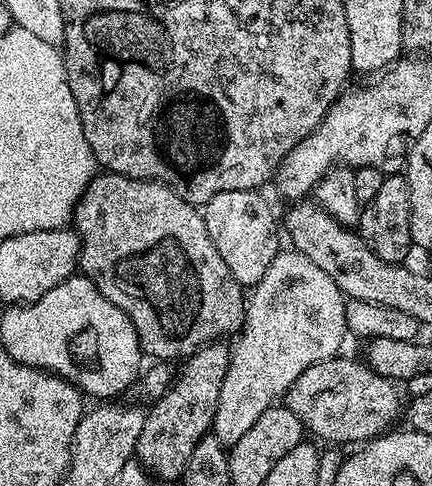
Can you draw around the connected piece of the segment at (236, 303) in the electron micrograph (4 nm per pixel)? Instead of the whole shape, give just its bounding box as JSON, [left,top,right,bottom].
[73,171,245,362]

